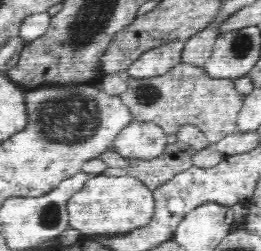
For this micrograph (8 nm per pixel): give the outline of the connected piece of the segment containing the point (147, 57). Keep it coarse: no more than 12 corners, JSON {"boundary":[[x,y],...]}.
{"boundary":[[184,42],[144,52],[128,68],[132,78],[168,73],[181,63]]}

